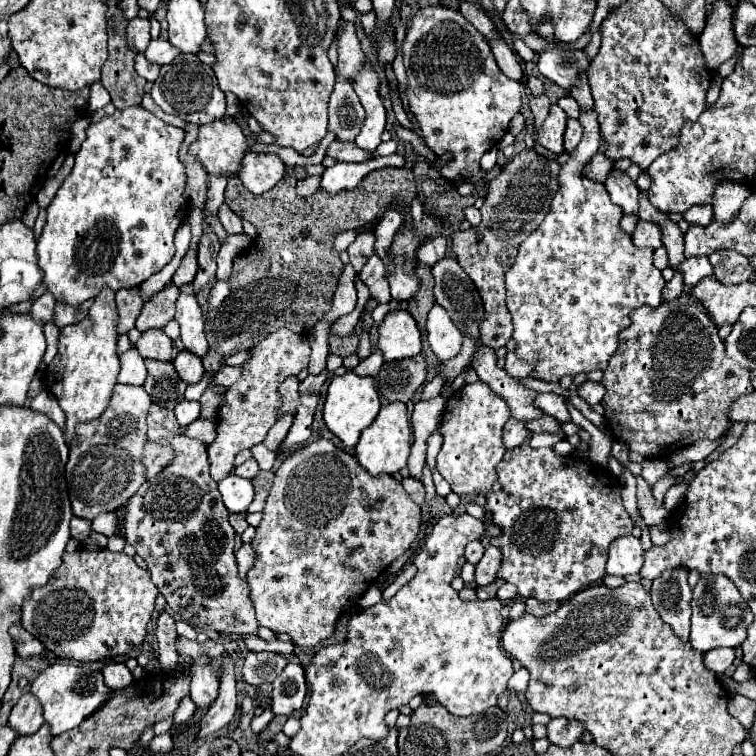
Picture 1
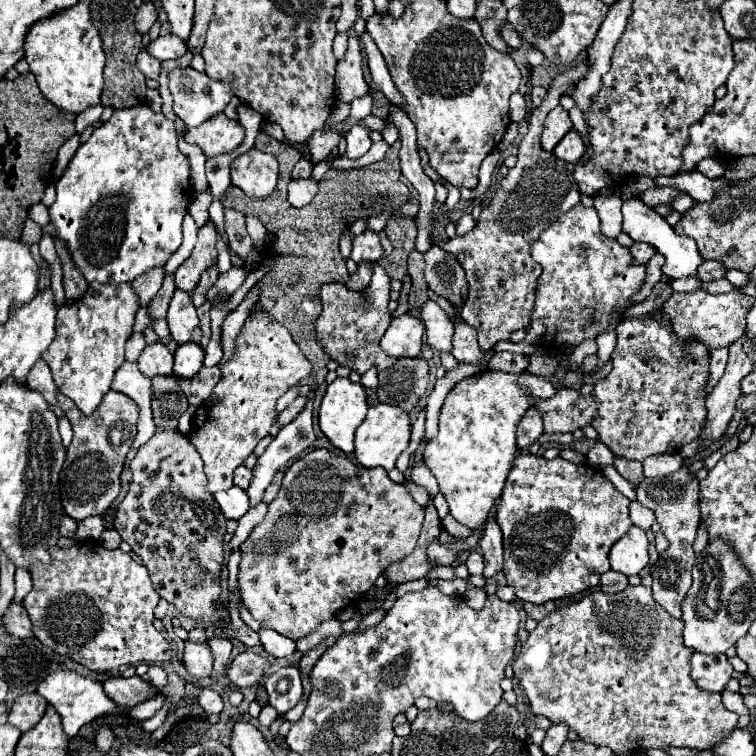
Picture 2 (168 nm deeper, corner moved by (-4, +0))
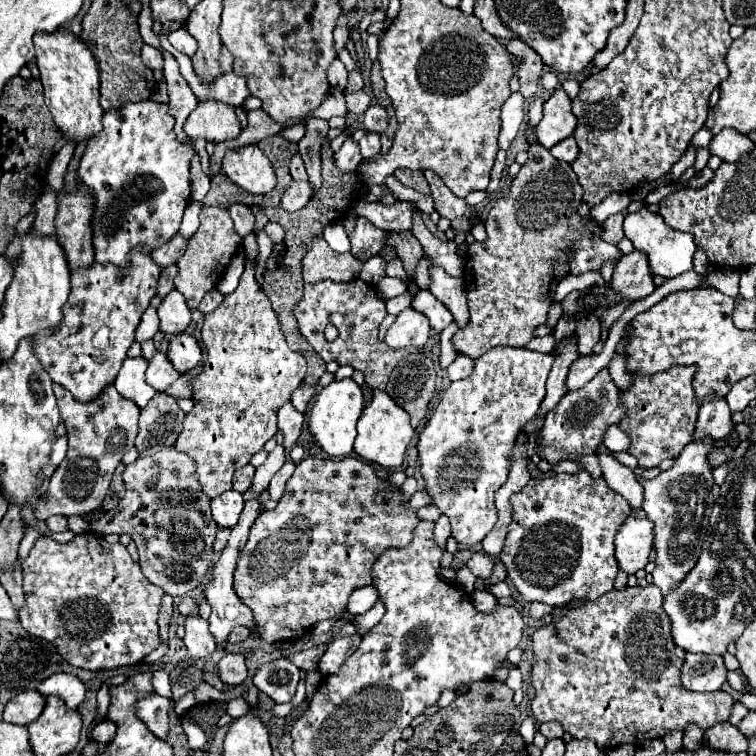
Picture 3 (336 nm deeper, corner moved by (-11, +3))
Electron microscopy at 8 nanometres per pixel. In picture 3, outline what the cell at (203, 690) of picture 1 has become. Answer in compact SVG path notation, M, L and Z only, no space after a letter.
M189 616L185 620L185 638L183 638L189 654L193 658L209 658L217 646L211 638L211 632L209 632L209 624L205 620L201 620L199 616Z

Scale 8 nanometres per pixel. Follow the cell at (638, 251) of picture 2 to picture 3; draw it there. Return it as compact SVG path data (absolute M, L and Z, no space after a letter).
M633 250L631 254L623 256L613 272L611 286L629 300L641 300L655 290L653 276L649 270L647 254Z

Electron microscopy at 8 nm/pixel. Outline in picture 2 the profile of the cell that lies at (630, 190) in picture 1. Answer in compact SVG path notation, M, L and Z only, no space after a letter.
M630 199L622 205L622 215L624 215L624 223L622 223L622 231L626 235L632 237L632 241L644 241L650 243L658 253L664 255L664 265L662 265L662 273L668 279L678 279L678 277L686 277L686 275L696 275L698 265L704 261L698 253L696 241L692 237L682 237L676 235L674 229L664 221L664 217L660 217L656 211L648 209L640 199Z

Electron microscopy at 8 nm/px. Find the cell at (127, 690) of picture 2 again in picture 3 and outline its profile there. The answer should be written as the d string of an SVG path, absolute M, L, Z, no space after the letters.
M151 692L139 702L135 702L137 716L147 724L147 728L153 730L157 738L167 736L167 714L171 710L171 700L165 696L159 696L157 692Z

